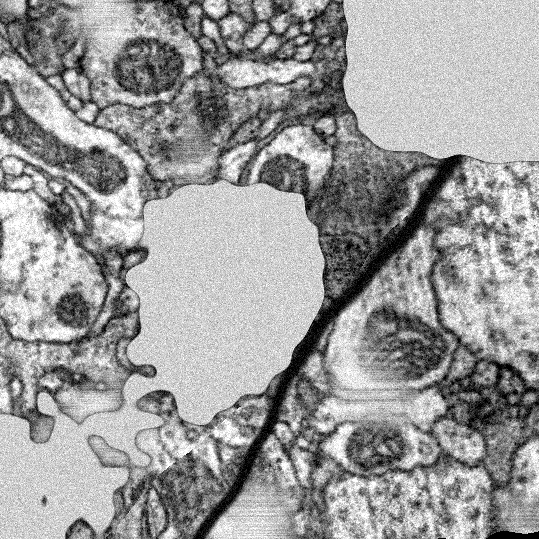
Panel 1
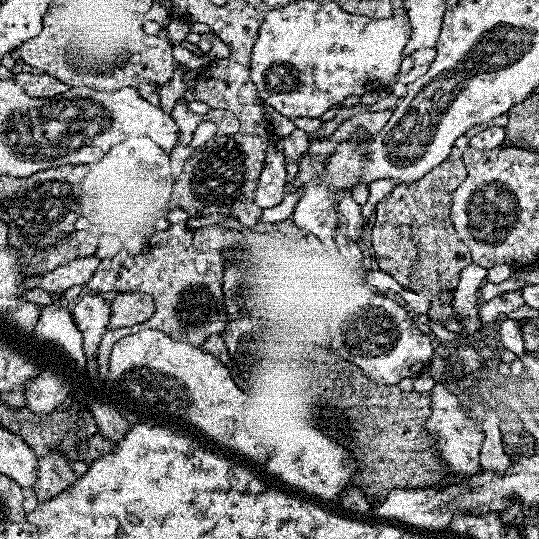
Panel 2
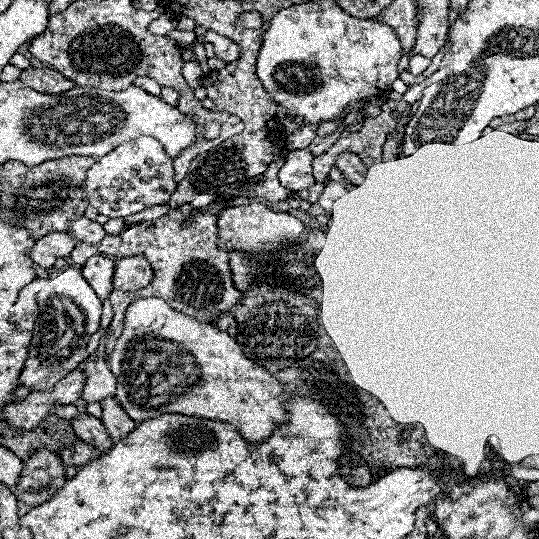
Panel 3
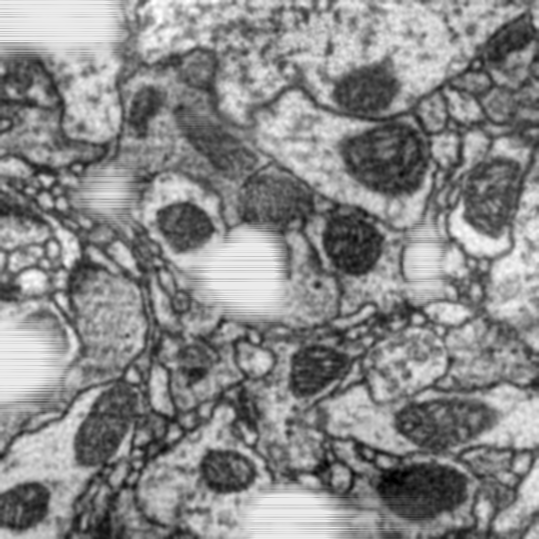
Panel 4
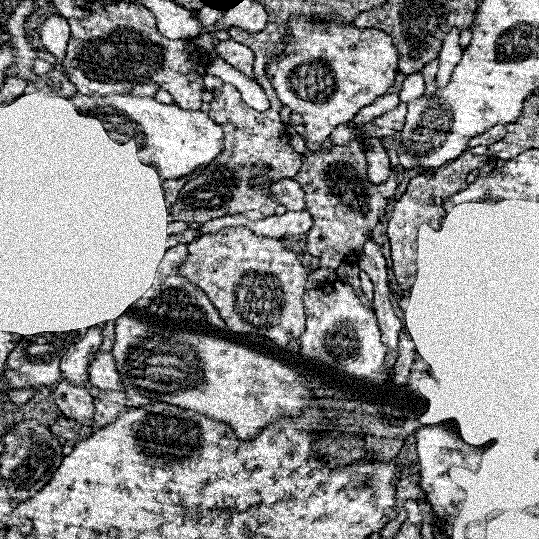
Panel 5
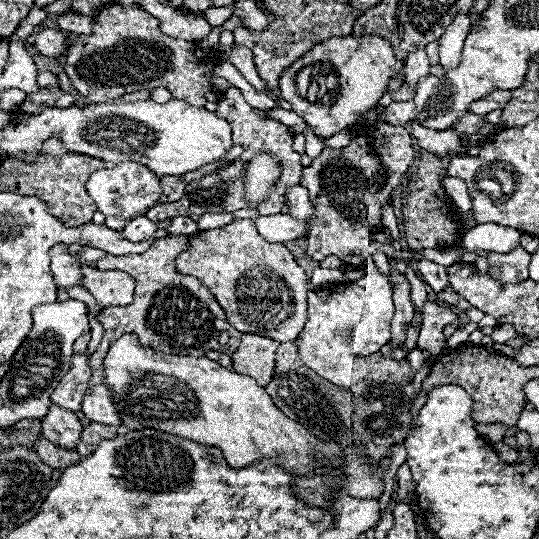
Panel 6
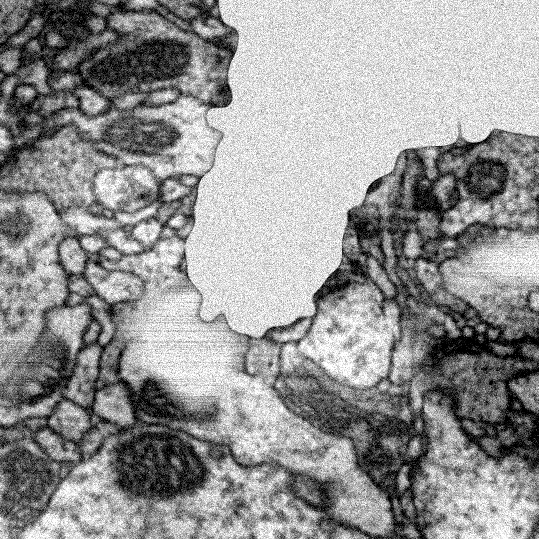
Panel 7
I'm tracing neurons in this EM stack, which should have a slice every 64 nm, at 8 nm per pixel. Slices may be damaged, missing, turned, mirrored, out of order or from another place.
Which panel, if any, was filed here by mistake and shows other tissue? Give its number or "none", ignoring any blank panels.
none

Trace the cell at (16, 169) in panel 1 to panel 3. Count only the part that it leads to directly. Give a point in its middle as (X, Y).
(419, 64)

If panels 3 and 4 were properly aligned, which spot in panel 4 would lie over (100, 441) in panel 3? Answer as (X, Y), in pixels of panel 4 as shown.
(447, 89)

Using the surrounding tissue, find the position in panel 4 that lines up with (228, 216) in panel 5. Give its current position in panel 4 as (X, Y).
(304, 340)

